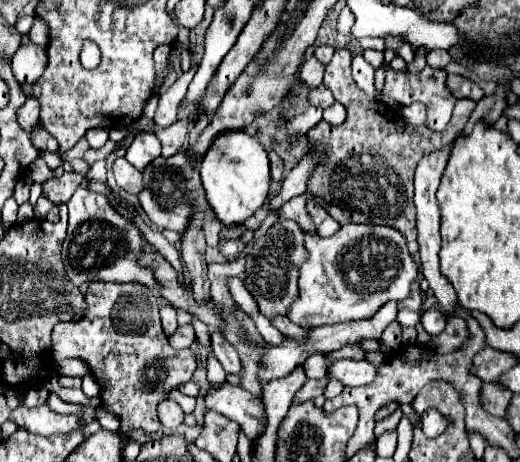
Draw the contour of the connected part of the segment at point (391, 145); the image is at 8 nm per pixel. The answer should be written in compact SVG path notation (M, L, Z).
M338 49L332 61L324 65L310 57L304 61L300 69L300 83L314 89L324 85L332 91L334 99L342 103L348 111L348 117L342 125L332 127L328 123L318 123L308 131L308 153L318 153L318 165L308 179L306 193L322 203L330 217L334 217L340 225L346 225L354 219L354 223L368 225L388 225L398 229L408 243L410 255L418 259L418 243L416 243L416 209L414 209L414 171L418 161L442 147L444 143L452 143L464 125L468 123L470 113L476 107L472 99L458 99L452 119L444 131L432 131L428 127L414 127L402 119L396 109L386 107L378 99L370 99L364 91L358 89L356 81L350 75L350 51Z

